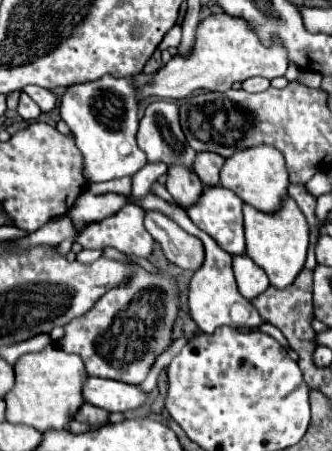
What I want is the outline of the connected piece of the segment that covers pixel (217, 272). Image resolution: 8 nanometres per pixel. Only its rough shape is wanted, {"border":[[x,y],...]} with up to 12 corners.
{"border":[[148,194],[146,210],[162,210],[204,244],[206,260],[188,286],[198,330],[258,328],[258,310],[242,298],[232,256],[188,214]]}

